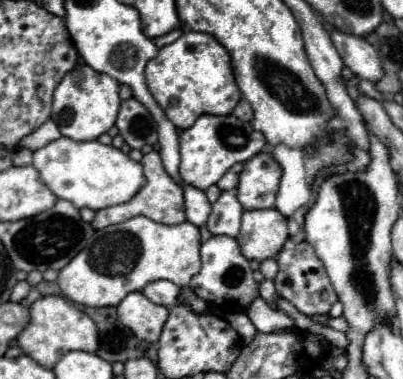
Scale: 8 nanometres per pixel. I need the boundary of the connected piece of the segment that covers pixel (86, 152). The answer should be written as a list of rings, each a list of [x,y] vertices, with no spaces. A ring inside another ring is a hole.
[[[61,137],[33,153],[33,167],[39,171],[41,181],[65,201],[71,201],[77,209],[89,207],[93,211],[127,203],[145,185],[143,165],[133,161],[127,153],[113,145],[99,141],[71,141]]]

